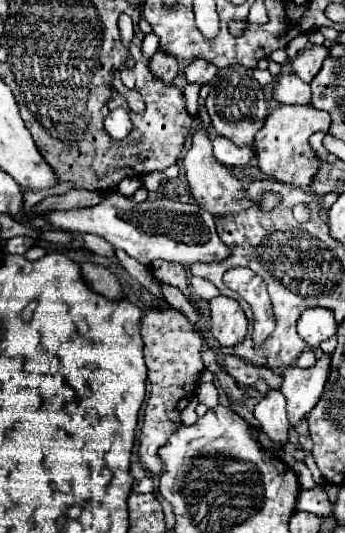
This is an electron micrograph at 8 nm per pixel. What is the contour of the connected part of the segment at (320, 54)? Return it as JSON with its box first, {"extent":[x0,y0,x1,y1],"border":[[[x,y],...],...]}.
{"extent":[291,45,329,83],"border":[[[311,45],[305,51],[301,51],[297,57],[291,59],[291,67],[301,79],[309,83],[319,73],[327,55],[329,55],[329,49],[325,45],[319,45],[319,47]]]}

